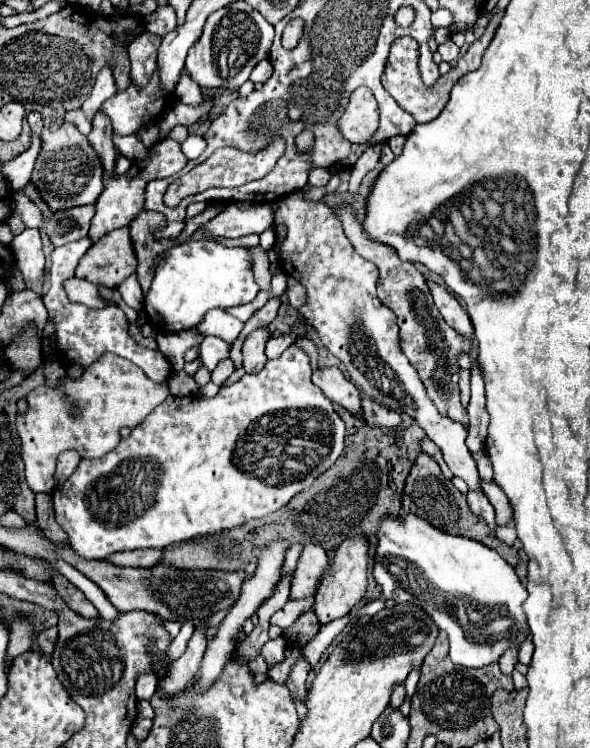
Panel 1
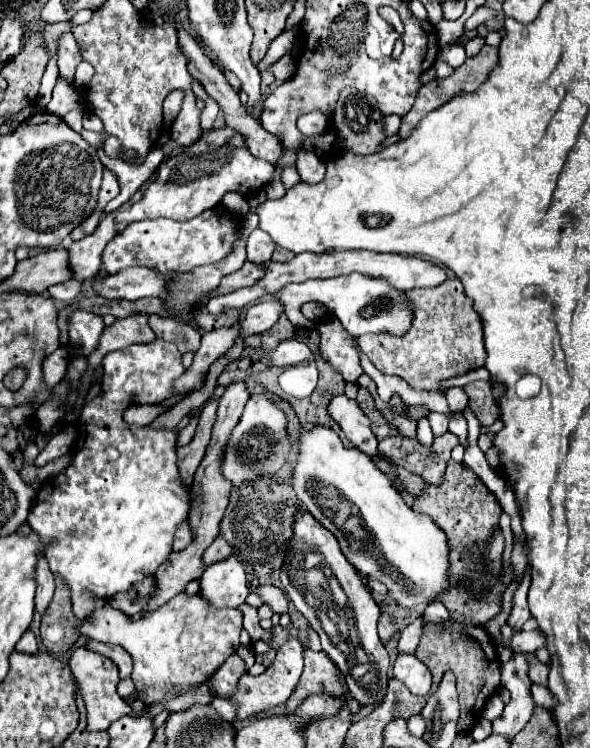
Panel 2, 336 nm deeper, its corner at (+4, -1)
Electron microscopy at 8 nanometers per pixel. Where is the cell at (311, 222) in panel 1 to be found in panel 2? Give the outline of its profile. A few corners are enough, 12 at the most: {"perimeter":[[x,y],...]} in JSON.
{"perimeter":[[333,316],[315,328],[321,356],[357,382],[363,368],[353,338]]}

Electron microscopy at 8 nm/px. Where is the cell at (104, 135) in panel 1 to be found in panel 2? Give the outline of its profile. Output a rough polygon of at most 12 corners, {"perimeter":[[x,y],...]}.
{"perimeter":[[73,34],[57,40],[57,66],[73,84],[75,66],[81,62]]}

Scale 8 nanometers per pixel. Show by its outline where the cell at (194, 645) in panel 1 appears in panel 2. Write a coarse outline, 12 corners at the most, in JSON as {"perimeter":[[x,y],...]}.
{"perimeter":[[235,556],[207,566],[199,594],[217,608],[249,596]]}

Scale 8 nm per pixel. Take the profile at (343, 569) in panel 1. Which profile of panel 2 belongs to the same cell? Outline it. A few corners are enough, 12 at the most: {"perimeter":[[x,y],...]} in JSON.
{"perimeter":[[289,640],[255,678],[227,698],[237,720],[283,704],[303,670],[303,644]]}

